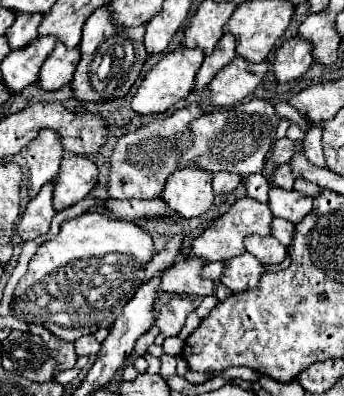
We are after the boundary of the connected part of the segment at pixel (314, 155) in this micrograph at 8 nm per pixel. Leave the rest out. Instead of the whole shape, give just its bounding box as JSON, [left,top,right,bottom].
[304,127,326,167]

